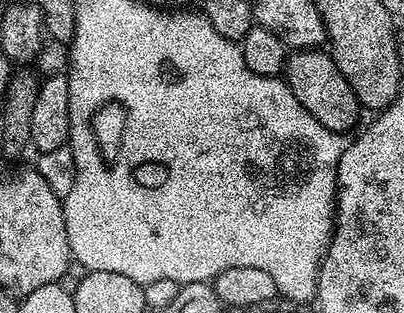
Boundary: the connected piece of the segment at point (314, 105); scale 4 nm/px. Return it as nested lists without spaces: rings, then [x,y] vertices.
[[[321,48],[291,52],[286,58],[284,80],[286,86],[292,91],[292,95],[300,99],[300,107],[304,107],[304,111],[308,111],[312,119],[324,123],[328,131],[346,135],[349,134],[349,129],[357,123],[358,113],[360,114],[358,96],[352,91],[348,79],[340,75],[340,67],[336,67],[329,52]]]

